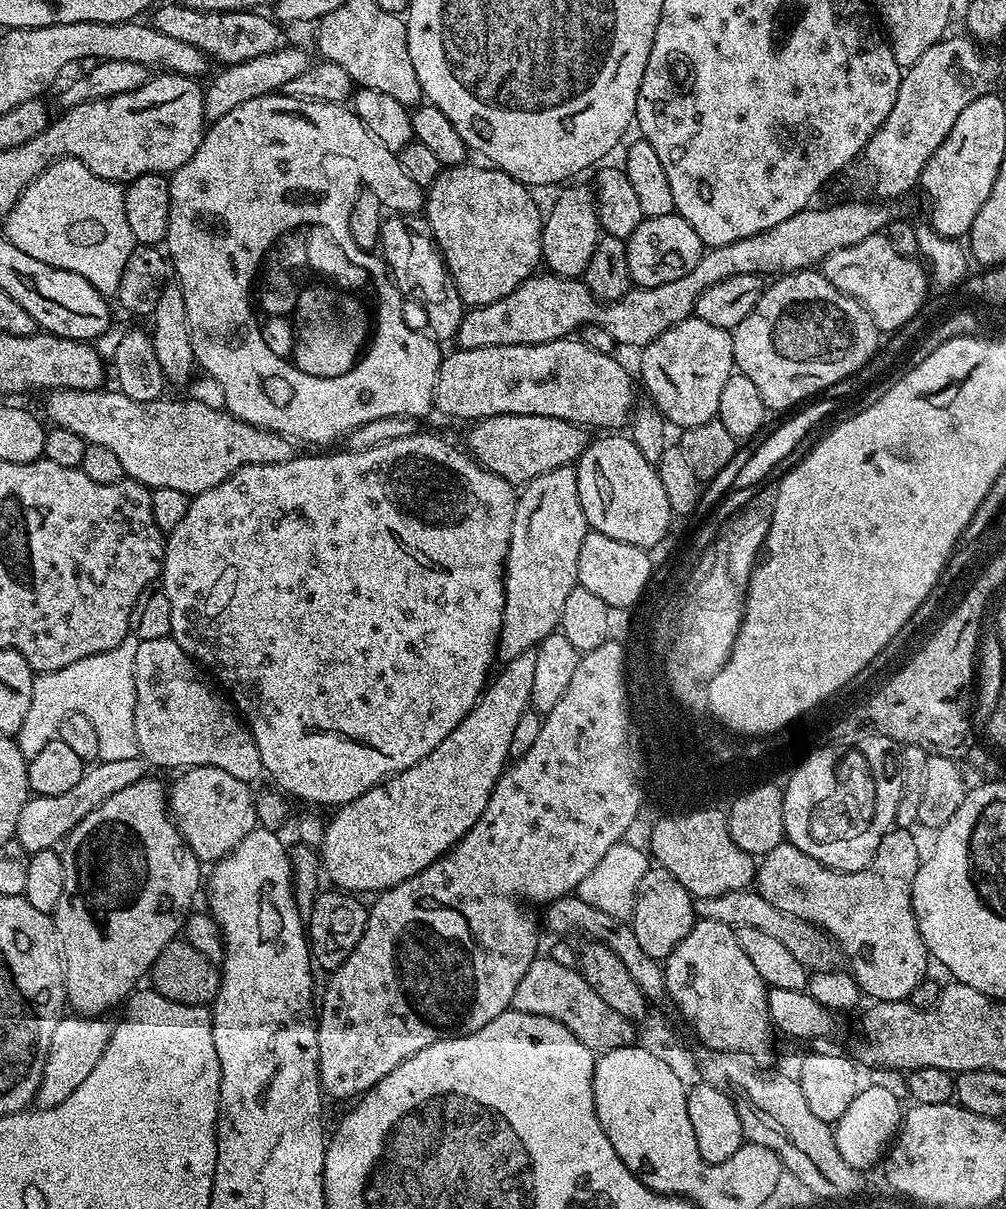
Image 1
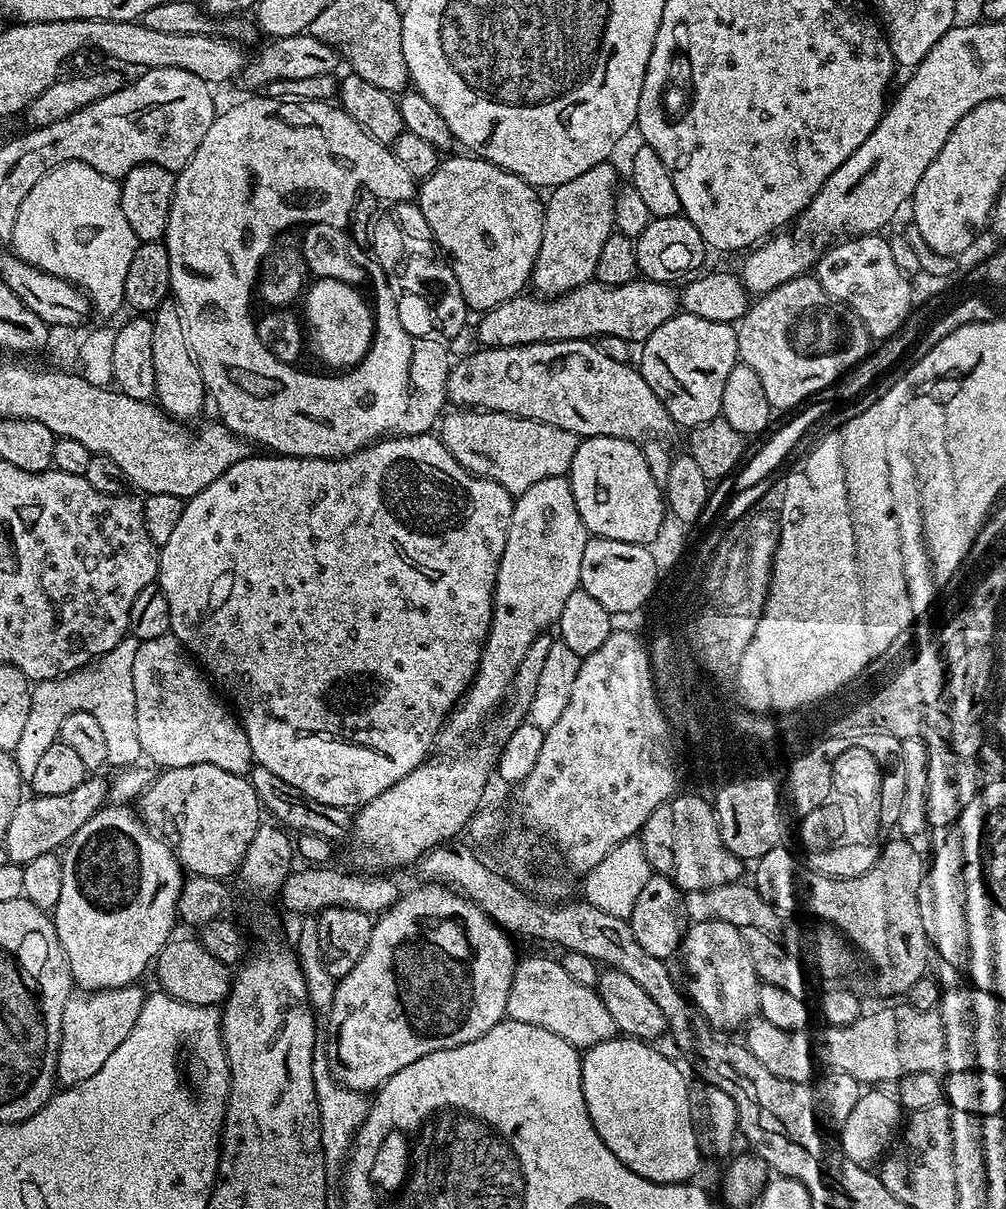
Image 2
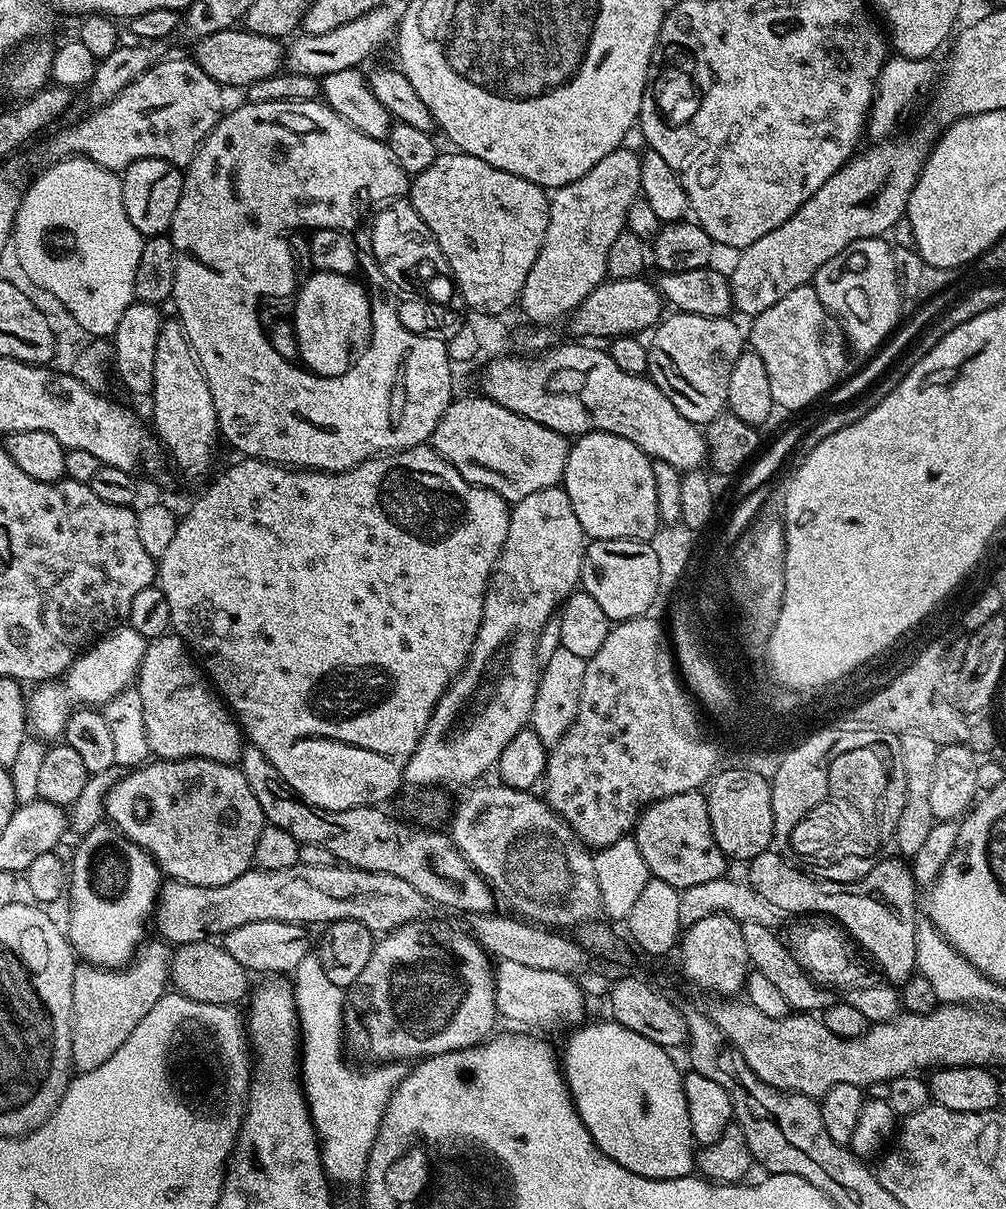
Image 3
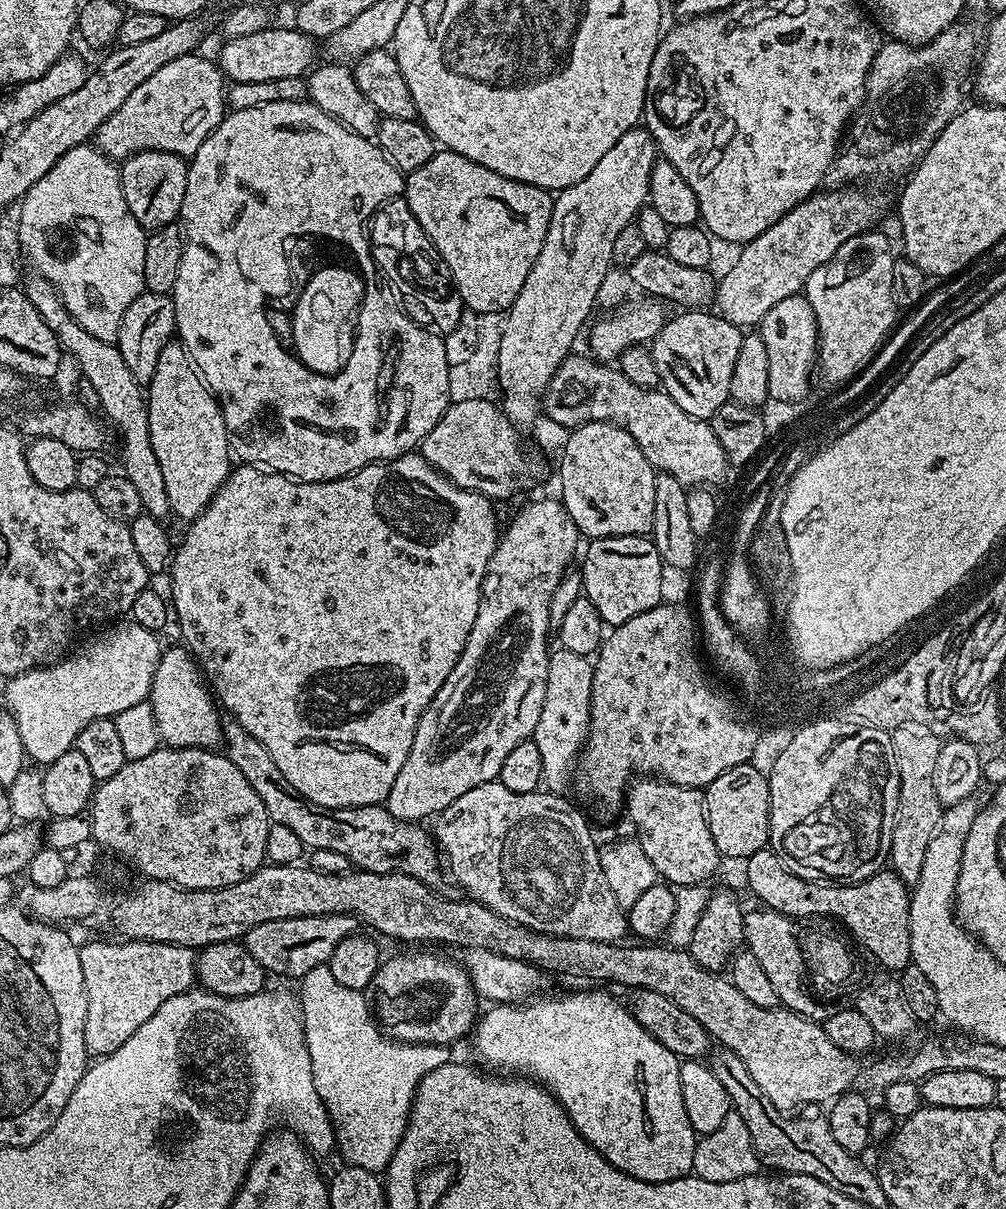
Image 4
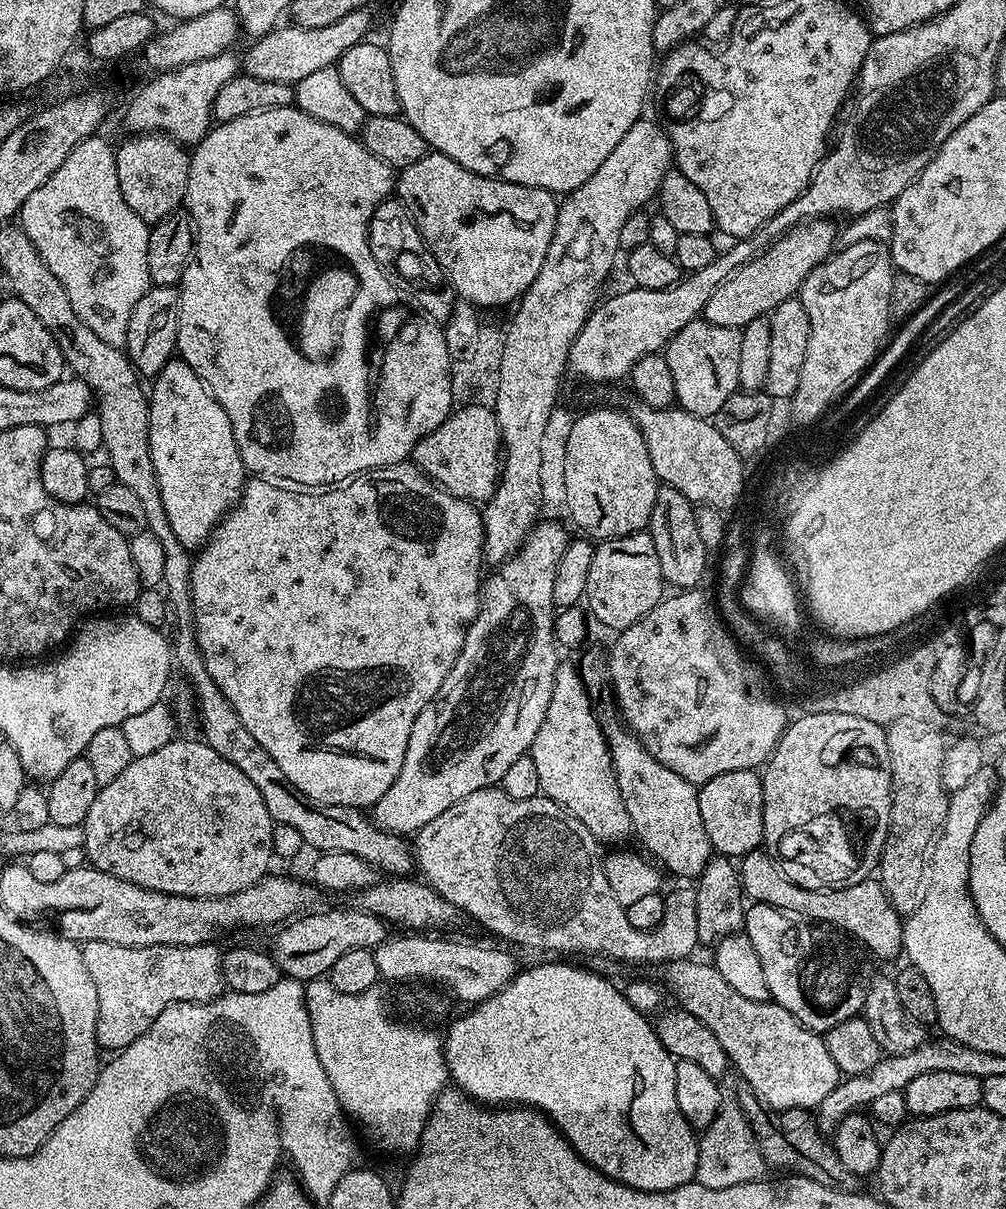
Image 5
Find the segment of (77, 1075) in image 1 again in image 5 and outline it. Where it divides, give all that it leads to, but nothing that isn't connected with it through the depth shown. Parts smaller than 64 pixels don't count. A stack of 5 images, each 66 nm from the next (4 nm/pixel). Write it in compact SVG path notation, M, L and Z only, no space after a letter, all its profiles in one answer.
M97 940L83 941L80 953L82 962L86 962L86 970L94 982L94 990L98 990L98 1018L96 1019L96 1043L101 1049L116 1048L112 1050L123 1050L130 1047L146 1030L150 1030L152 1023L166 1010L166 1006L171 1004L181 1004L182 1002L194 1002L195 1004L205 1004L208 1000L215 1000L217 996L223 996L226 991L224 983L224 957L221 949L215 948L215 943L195 944L194 946L178 946L177 944L163 944L162 946L142 946L141 948L131 948L130 946L118 946L114 942L98 942Z

